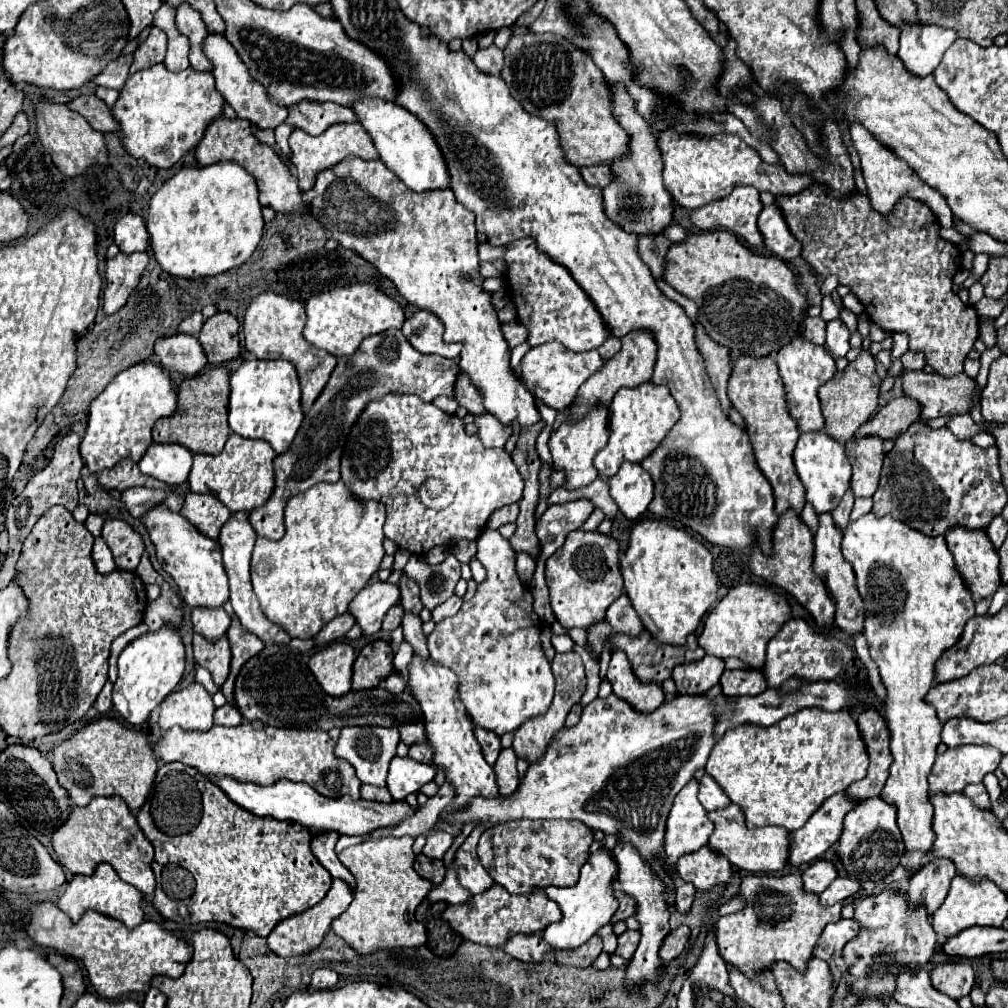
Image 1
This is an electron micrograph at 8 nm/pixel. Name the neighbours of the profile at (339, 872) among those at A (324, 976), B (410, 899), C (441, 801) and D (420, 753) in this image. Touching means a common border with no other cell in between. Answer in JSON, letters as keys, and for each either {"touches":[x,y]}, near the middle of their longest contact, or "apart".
{"A":"apart","B":{"touches":[348,871]},"C":{"touches":[335,845]},"D":"apart"}

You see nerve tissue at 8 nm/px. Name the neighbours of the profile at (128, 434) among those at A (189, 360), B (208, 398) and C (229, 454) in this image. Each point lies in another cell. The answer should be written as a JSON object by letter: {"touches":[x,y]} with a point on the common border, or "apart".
{"A":{"touches":[162,366]},"B":{"touches":[165,417]},"C":"apart"}

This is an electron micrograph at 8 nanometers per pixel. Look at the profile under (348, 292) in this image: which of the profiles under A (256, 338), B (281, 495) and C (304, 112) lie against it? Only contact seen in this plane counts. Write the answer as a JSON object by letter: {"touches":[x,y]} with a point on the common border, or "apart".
{"A":{"touches":[308,341]},"B":{"touches":[367,337]},"C":"apart"}

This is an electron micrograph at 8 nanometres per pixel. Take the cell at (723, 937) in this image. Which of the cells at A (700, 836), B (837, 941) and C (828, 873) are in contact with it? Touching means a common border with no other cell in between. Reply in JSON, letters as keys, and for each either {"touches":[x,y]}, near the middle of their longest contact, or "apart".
{"A":"apart","B":{"touches":[821,933]},"C":{"touches":[803,889]}}

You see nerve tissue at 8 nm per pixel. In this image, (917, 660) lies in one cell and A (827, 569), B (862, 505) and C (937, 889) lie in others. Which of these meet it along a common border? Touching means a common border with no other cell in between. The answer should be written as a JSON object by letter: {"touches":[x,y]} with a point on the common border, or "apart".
{"A":{"touches":[855,580]},"B":{"touches":[861,516]},"C":{"touches":[918,868]}}

